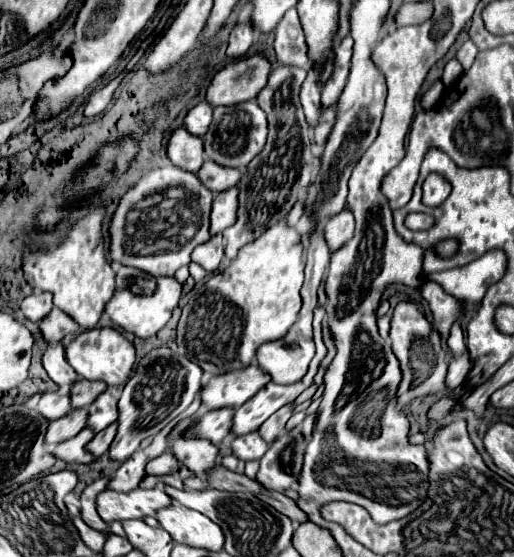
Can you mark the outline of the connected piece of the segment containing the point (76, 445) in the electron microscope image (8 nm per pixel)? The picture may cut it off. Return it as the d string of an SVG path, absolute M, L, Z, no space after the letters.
M85 427L85 429L81 429L81 433L77 433L77 437L71 437L71 439L67 439L67 441L61 441L61 443L55 447L53 455L55 455L57 459L65 461L65 463L91 463L91 461L93 461L93 455L87 453L83 447L85 447L85 443L87 443L93 435L95 435L95 433L93 433L89 427Z

